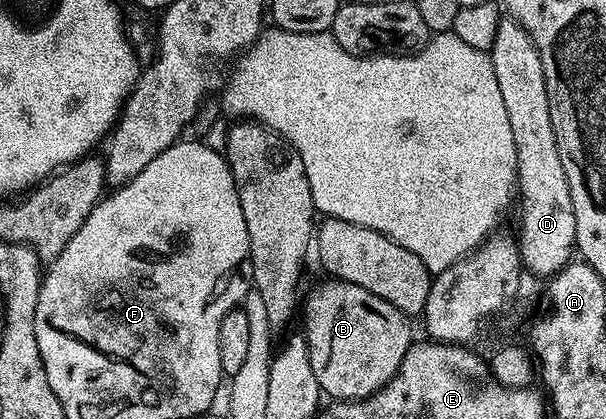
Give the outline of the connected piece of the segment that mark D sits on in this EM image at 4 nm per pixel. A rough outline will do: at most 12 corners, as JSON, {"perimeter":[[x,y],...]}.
{"perimeter":[[503,19],[488,53],[512,122],[525,271],[576,252],[544,66]]}

